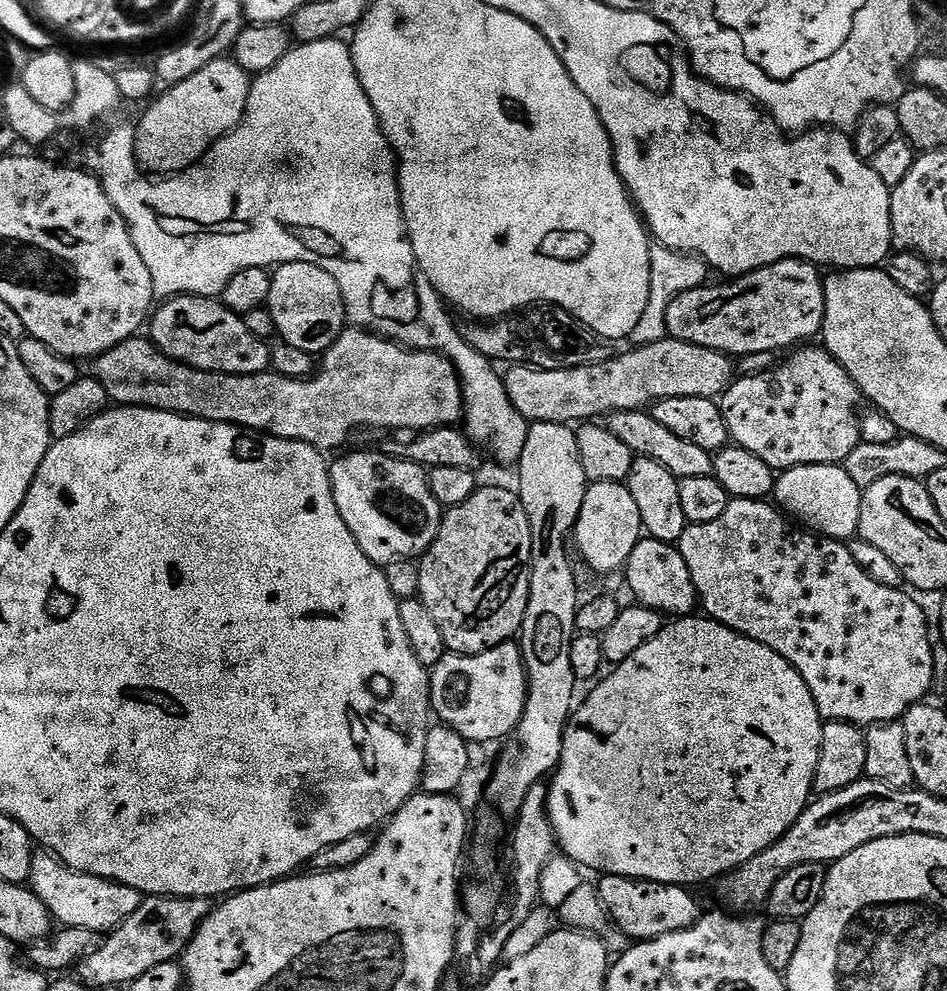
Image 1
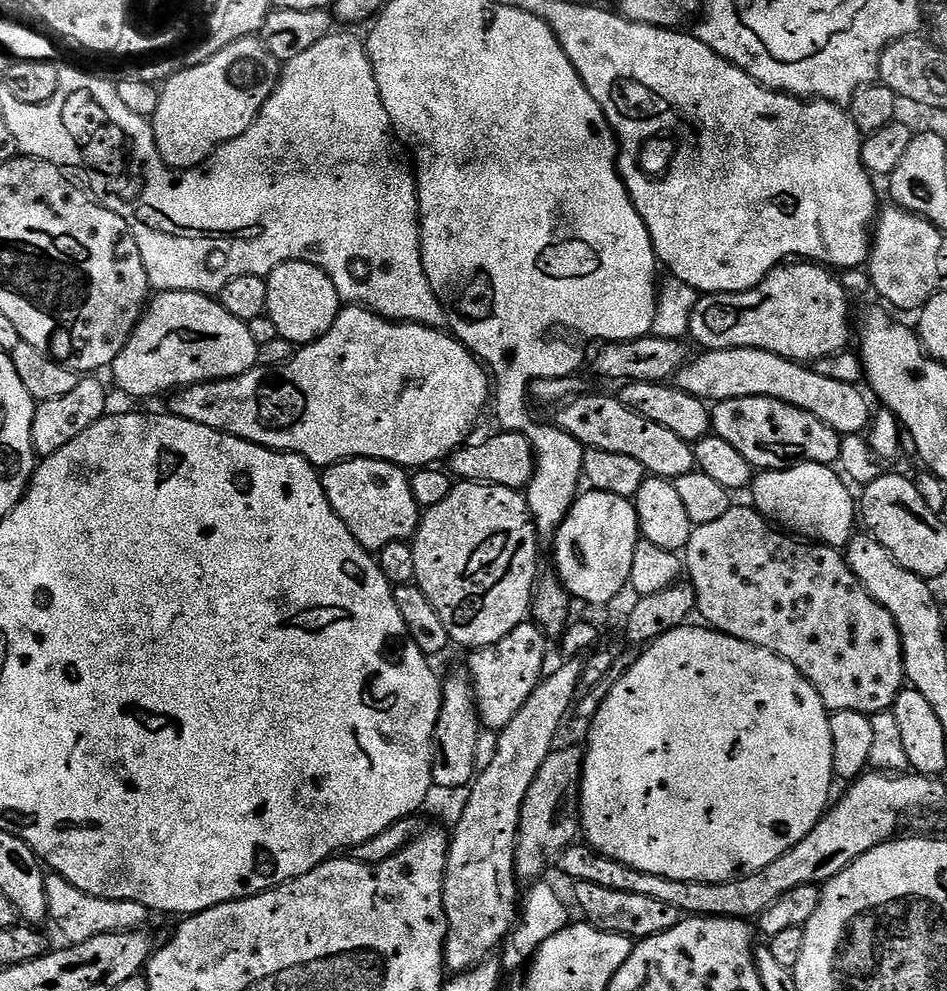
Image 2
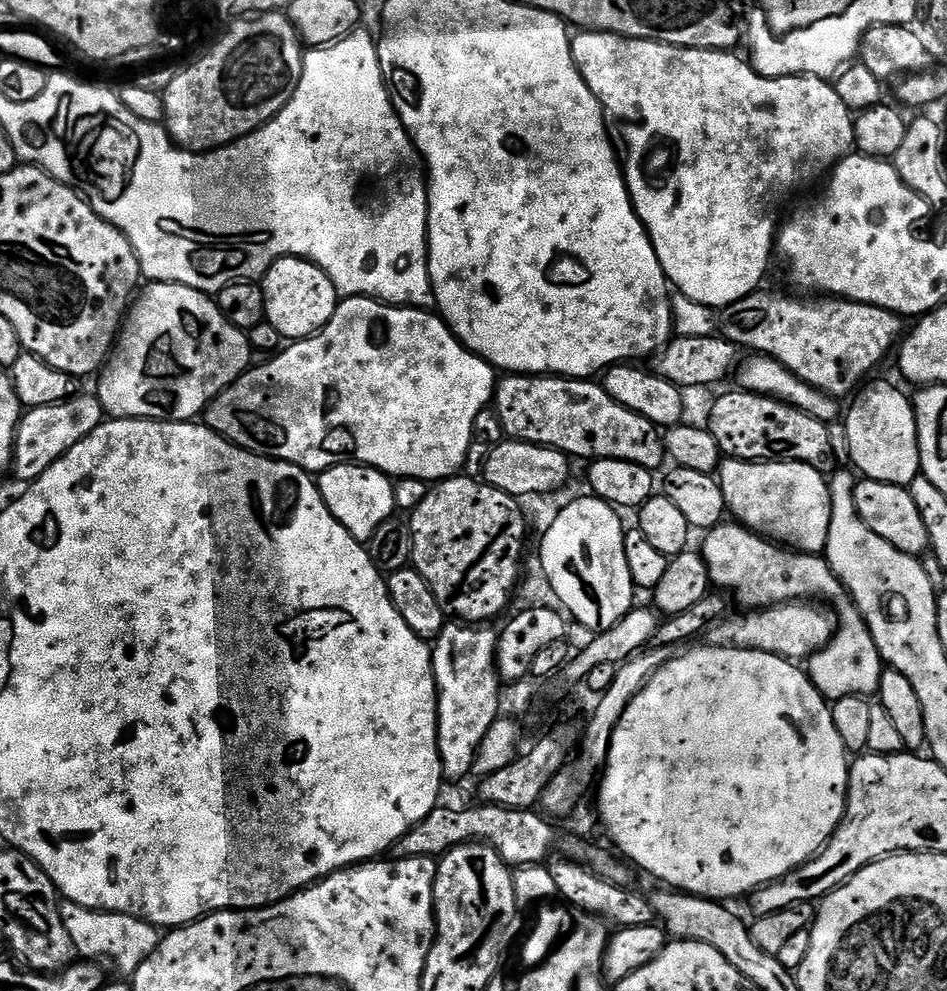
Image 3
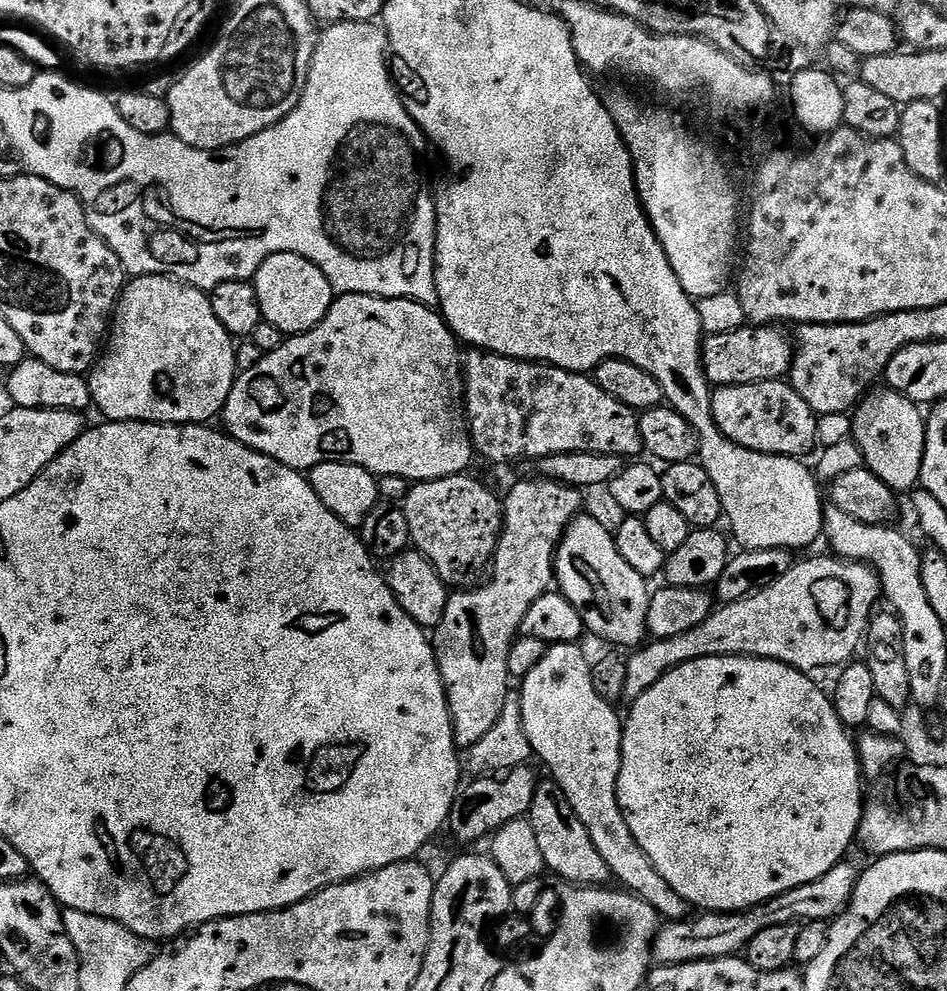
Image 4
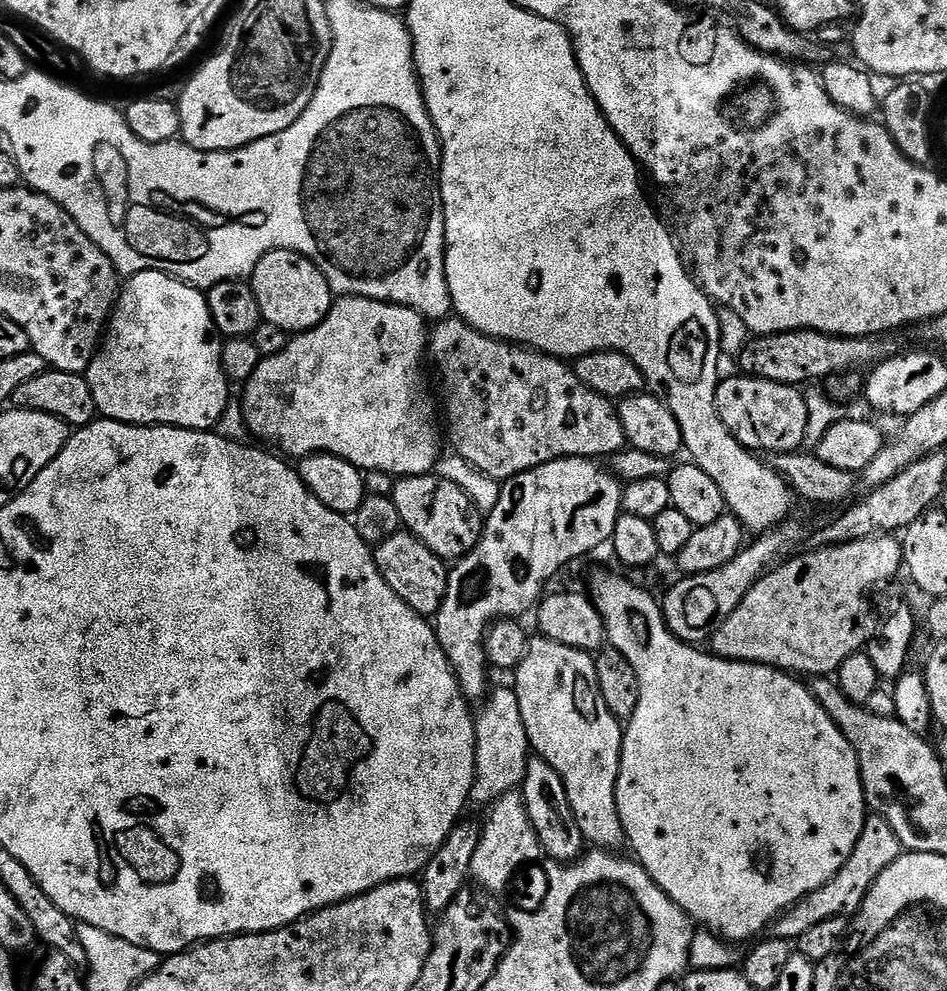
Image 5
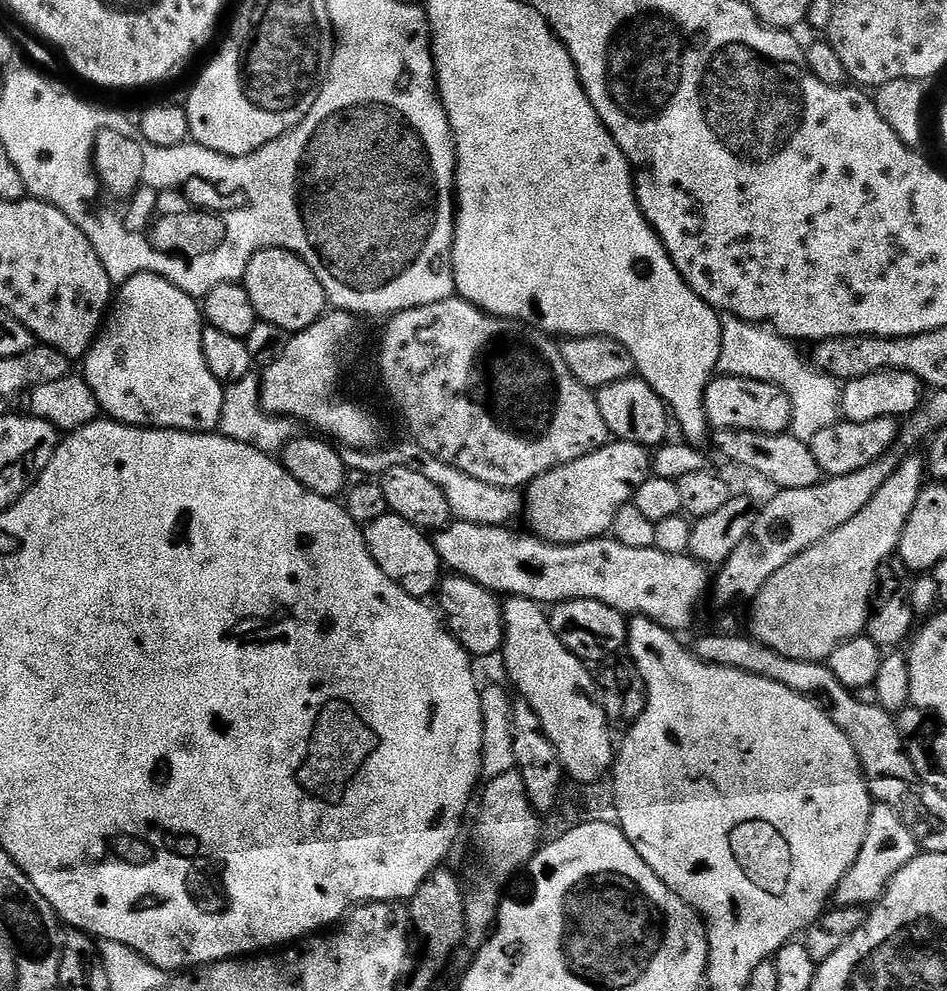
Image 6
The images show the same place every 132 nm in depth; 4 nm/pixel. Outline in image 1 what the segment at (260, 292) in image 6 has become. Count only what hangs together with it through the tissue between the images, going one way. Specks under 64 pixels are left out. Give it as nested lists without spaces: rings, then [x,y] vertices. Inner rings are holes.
[[[306,262],[281,264],[272,272],[266,307],[274,318],[276,336],[285,344],[313,354],[327,352],[346,327],[344,299],[338,282],[334,282],[326,270]]]

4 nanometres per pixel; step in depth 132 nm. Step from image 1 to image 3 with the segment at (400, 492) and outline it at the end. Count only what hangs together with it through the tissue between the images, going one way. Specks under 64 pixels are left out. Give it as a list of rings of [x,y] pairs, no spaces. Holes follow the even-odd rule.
[[[345,462],[336,464],[333,468],[319,473],[318,483],[320,493],[334,518],[350,530],[350,534],[355,540],[367,542],[397,511],[394,502],[394,484],[389,476],[384,472],[379,472],[377,468],[370,468],[367,464],[357,464],[355,462]]]

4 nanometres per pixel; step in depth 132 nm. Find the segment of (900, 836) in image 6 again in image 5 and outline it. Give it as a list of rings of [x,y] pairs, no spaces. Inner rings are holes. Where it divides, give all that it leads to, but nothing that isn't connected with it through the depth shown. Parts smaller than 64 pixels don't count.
[[[875,814],[865,816],[862,834],[842,870],[838,870],[838,874],[834,874],[834,878],[826,882],[826,886],[806,894],[797,904],[792,904],[782,915],[777,916],[770,925],[771,939],[798,942],[802,934],[806,934],[813,926],[826,922],[826,918],[855,917],[866,894],[874,886],[874,882],[878,882],[878,874],[882,874],[882,870],[886,870],[886,866],[890,866],[901,854],[900,839],[898,834],[894,834],[890,822]]]

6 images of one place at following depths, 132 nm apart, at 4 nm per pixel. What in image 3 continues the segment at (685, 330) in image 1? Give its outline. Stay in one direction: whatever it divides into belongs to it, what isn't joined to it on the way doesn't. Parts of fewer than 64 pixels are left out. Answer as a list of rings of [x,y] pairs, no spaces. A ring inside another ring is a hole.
[[[764,291],[751,292],[746,298],[723,309],[718,316],[719,335],[731,340],[741,349],[752,348],[748,350],[762,356],[771,356],[773,360],[790,369],[795,376],[802,378],[802,382],[822,389],[829,396],[844,398],[847,392],[855,393],[866,378],[872,376],[871,372],[883,362],[884,355],[892,347],[893,351],[901,339],[901,317],[885,308],[873,304],[855,304],[853,300],[839,298],[801,298],[799,295],[783,296],[780,292]]]

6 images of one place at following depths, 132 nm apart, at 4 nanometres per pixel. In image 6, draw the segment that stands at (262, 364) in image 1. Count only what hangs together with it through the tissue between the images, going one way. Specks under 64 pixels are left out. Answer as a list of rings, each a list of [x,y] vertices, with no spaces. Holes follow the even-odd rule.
[[[153,272],[134,274],[134,278],[125,280],[123,284],[119,285],[114,296],[114,303],[106,316],[106,326],[101,327],[96,339],[92,341],[92,347],[88,349],[87,356],[83,357],[82,375],[84,381],[90,386],[90,390],[94,390],[94,398],[98,398],[101,409],[111,419],[121,424],[130,424],[137,428],[171,428],[177,432],[215,433],[220,427],[222,418],[222,398],[225,385],[220,384],[218,378],[214,378],[214,374],[210,374],[210,370],[206,366],[206,354],[202,350],[205,327],[204,313],[197,297],[186,294],[178,286],[171,284],[165,276],[159,276]]]

